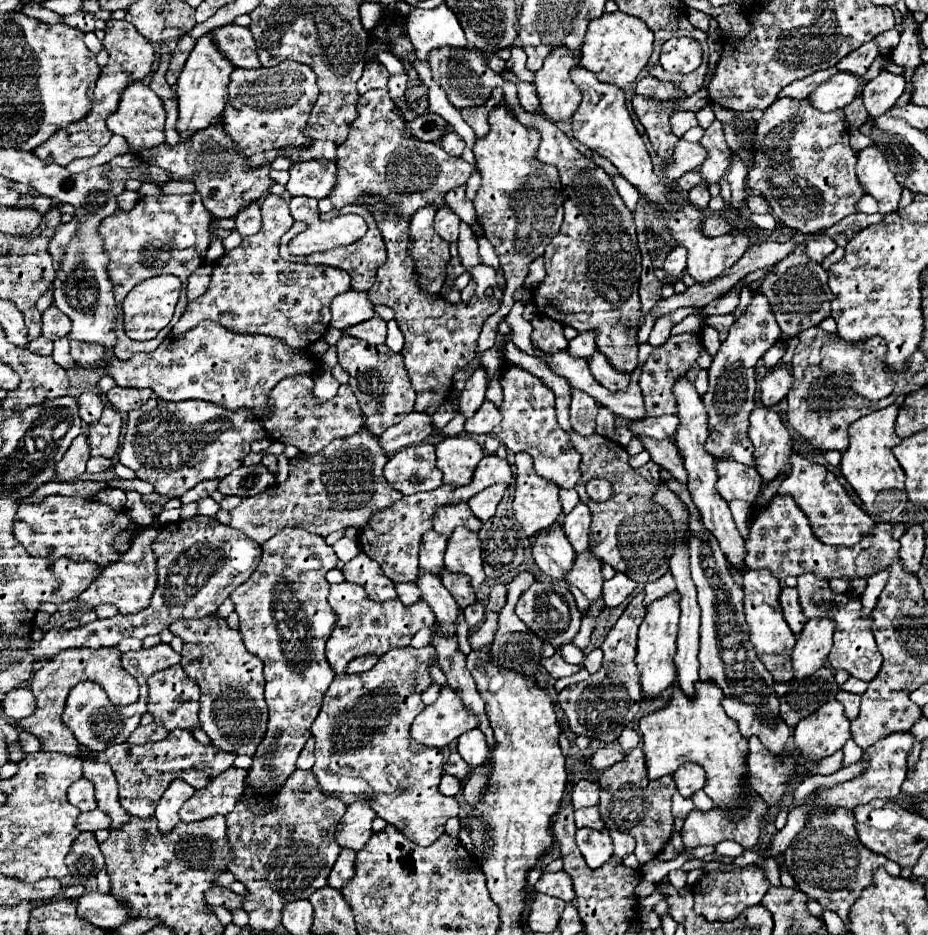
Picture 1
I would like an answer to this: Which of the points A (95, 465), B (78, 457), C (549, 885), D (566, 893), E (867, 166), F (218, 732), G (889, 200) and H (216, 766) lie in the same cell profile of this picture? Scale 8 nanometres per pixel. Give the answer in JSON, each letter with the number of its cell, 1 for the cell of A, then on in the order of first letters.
{"A":1,"B":2,"C":3,"D":3,"E":4,"F":5,"G":4,"H":6}

